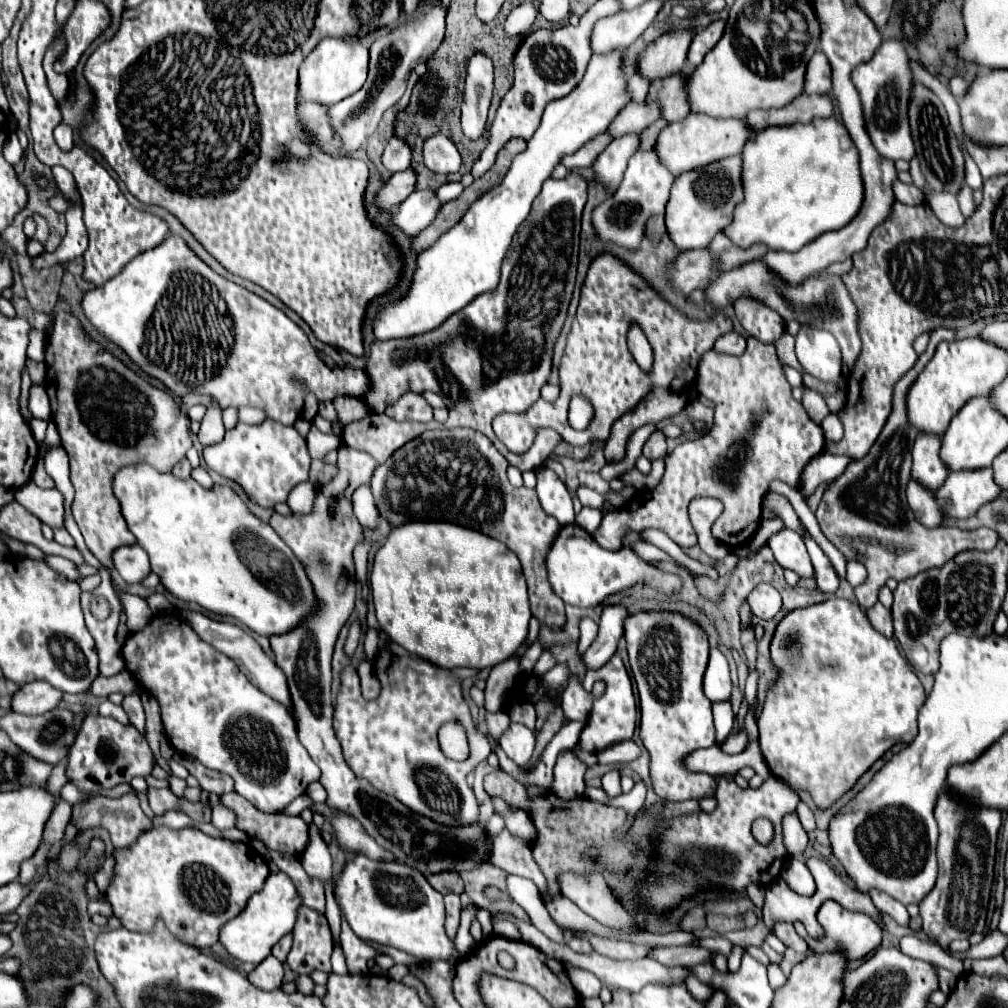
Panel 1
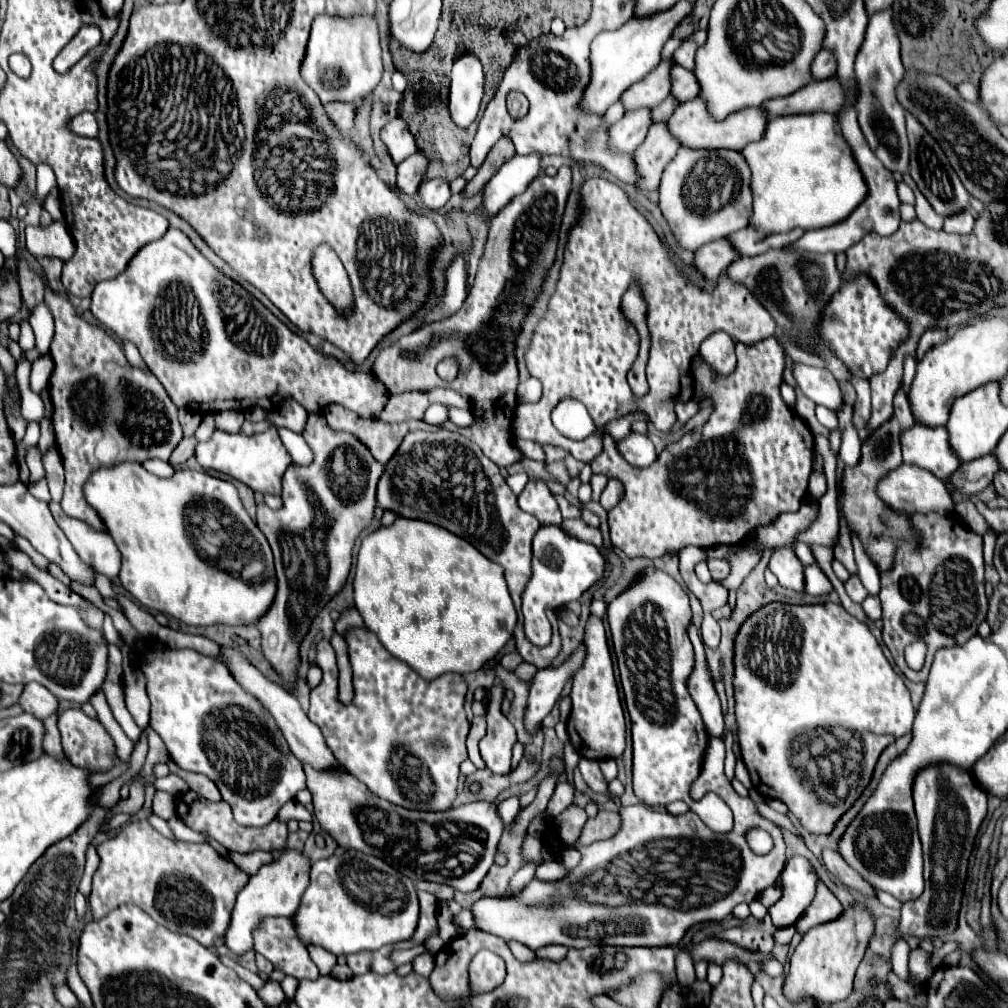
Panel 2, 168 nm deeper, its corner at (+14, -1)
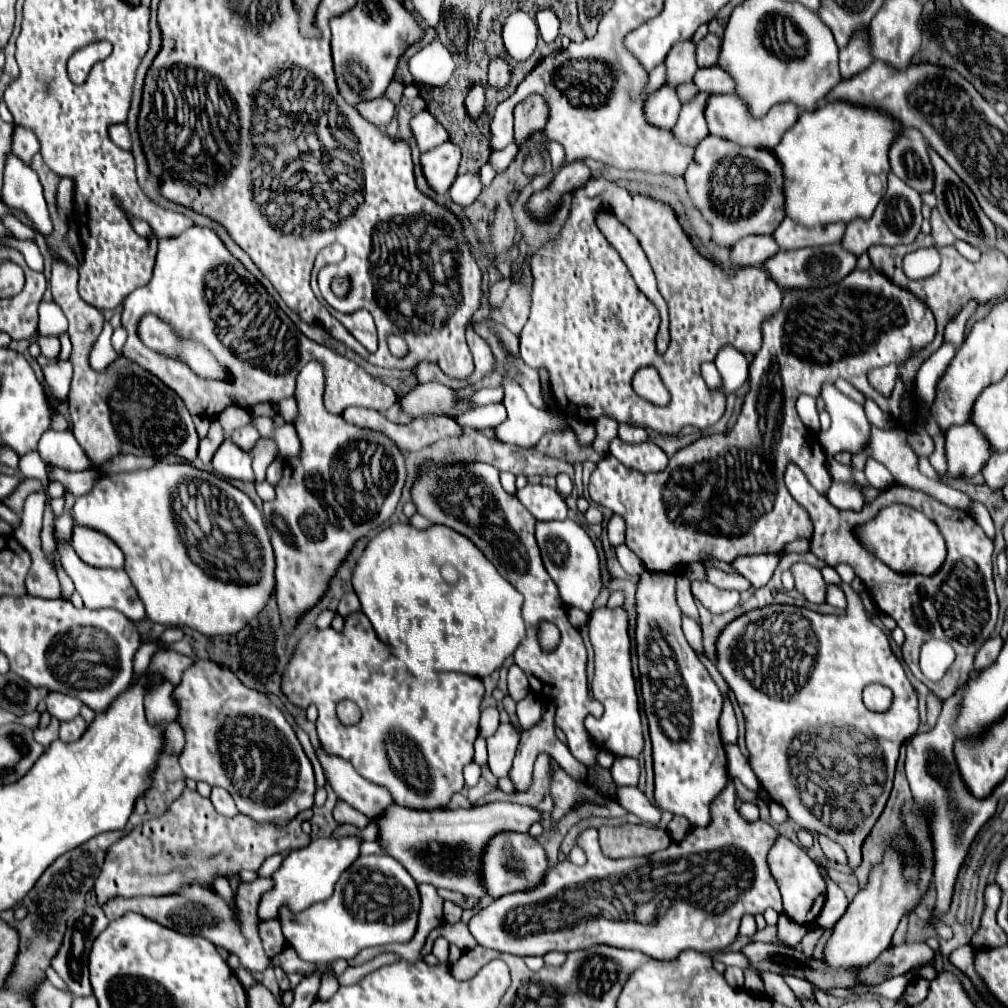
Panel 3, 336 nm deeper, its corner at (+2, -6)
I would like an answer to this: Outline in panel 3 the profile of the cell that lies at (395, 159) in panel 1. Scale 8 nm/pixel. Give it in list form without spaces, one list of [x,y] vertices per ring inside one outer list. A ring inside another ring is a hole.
[[[428,110],[416,114],[410,126],[420,146],[420,152],[426,152],[448,140],[448,132],[444,130],[444,126],[440,126],[440,122],[436,122],[436,118],[432,118],[432,114],[428,114]]]

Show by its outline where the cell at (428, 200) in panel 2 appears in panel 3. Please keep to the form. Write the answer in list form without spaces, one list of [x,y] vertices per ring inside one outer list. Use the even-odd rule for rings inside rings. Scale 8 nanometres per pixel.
[[[478,172],[460,174],[450,188],[452,200],[460,206],[472,204],[480,196],[480,192],[482,192],[482,184],[480,184],[480,174]]]

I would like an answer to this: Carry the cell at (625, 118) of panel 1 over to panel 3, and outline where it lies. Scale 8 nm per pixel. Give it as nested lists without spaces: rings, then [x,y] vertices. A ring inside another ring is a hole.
[[[692,40],[676,42],[668,52],[668,84],[678,86],[690,82],[698,70],[696,66],[696,44]]]

